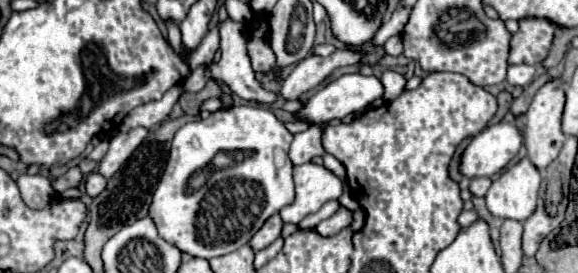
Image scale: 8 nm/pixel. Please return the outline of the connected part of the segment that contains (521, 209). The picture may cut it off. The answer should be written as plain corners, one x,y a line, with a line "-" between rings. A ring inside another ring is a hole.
523,157
493,181
485,195
487,207
501,219
525,221
535,211
539,185
541,175
537,167

